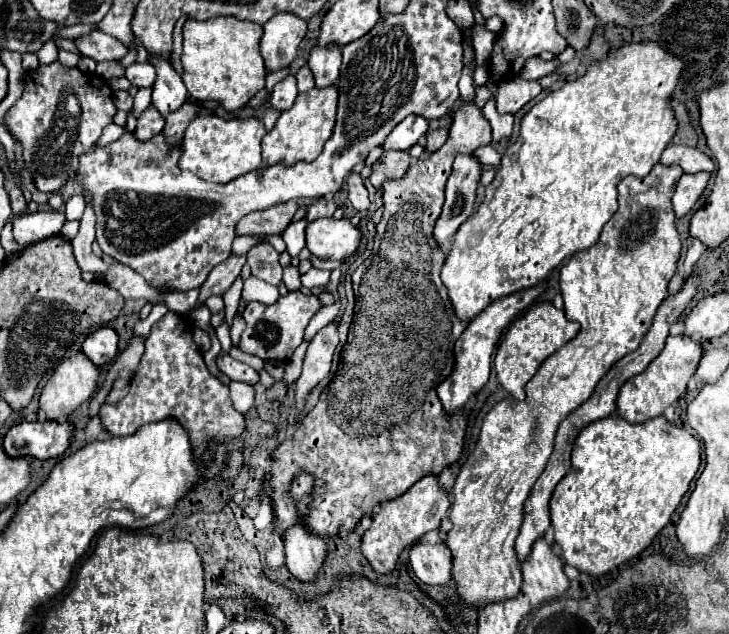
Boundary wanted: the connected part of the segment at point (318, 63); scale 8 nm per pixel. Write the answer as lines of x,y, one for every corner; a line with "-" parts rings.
333,44
327,46
327,48
315,46
311,50
307,66
313,72
317,88
331,86
339,76
339,66
341,66
341,50
339,50
339,46
333,46

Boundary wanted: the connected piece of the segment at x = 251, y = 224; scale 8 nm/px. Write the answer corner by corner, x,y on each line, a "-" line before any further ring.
305,200
299,202
285,202
281,206
271,206
261,212
253,212
243,216
237,226
237,236
255,236
255,234
281,234
287,224
293,220
299,206
303,206

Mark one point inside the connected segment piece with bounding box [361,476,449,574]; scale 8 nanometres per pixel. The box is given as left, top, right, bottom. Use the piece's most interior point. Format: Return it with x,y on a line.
399,523

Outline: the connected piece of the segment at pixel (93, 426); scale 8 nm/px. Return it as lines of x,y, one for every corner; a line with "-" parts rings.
91,418
89,424
85,426
85,442
93,442
93,440
106,440
112,438
109,433
101,426
99,418

